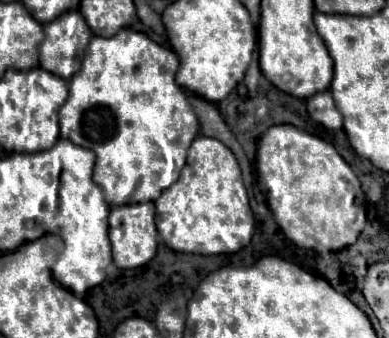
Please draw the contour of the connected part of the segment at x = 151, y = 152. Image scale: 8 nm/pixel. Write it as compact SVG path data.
M121 29L115 37L93 37L85 49L81 71L69 81L69 97L59 109L61 137L87 147L97 155L93 181L103 187L109 205L155 201L185 165L187 149L197 137L199 123L185 91L175 83L179 59L171 49L151 41L145 33Z

